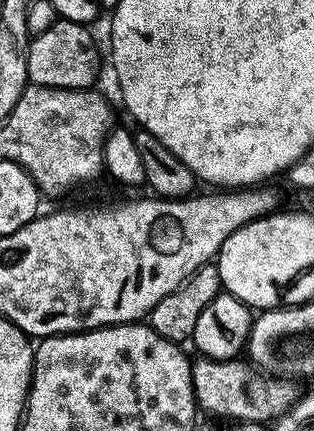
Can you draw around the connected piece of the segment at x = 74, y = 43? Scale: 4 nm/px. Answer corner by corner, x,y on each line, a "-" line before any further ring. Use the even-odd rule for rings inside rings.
56,20
45,32
34,35
27,53
29,79
36,86
51,86
55,90
86,90
94,87
95,77
99,74
99,50
95,47
95,38
88,27
81,22

